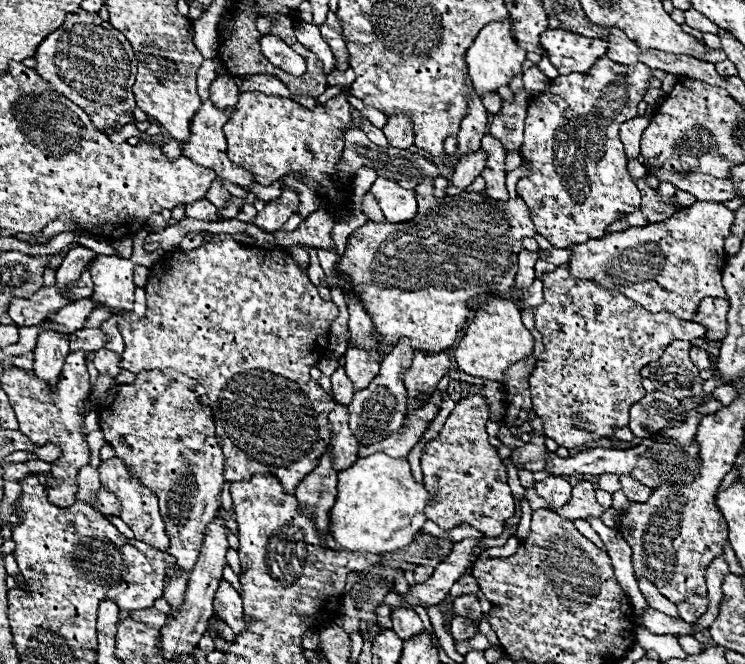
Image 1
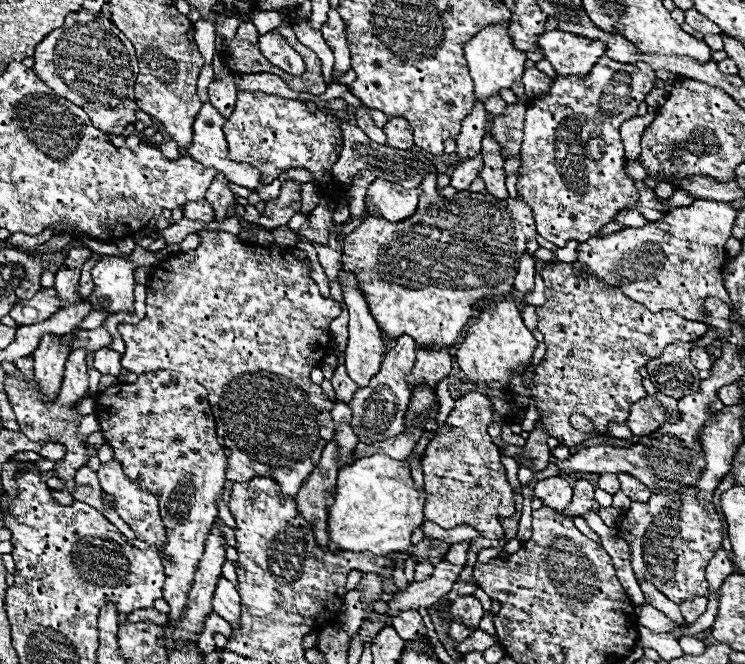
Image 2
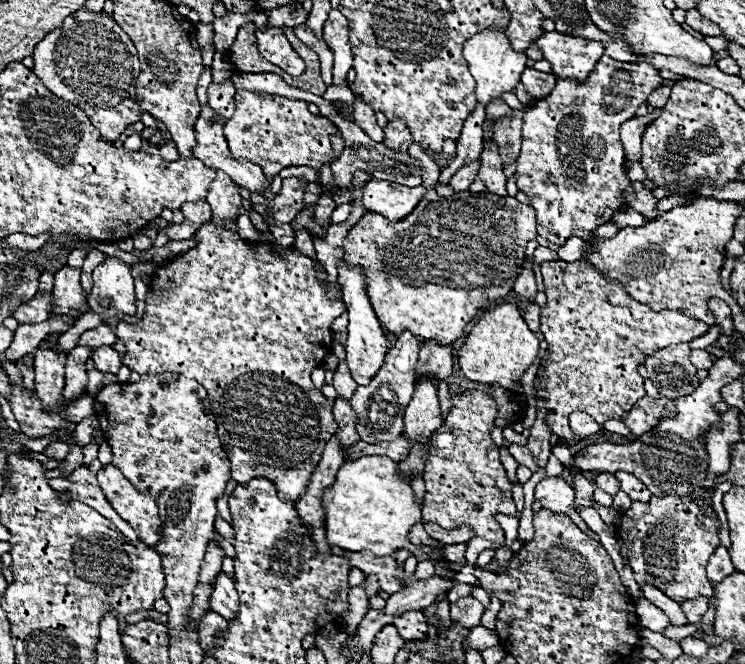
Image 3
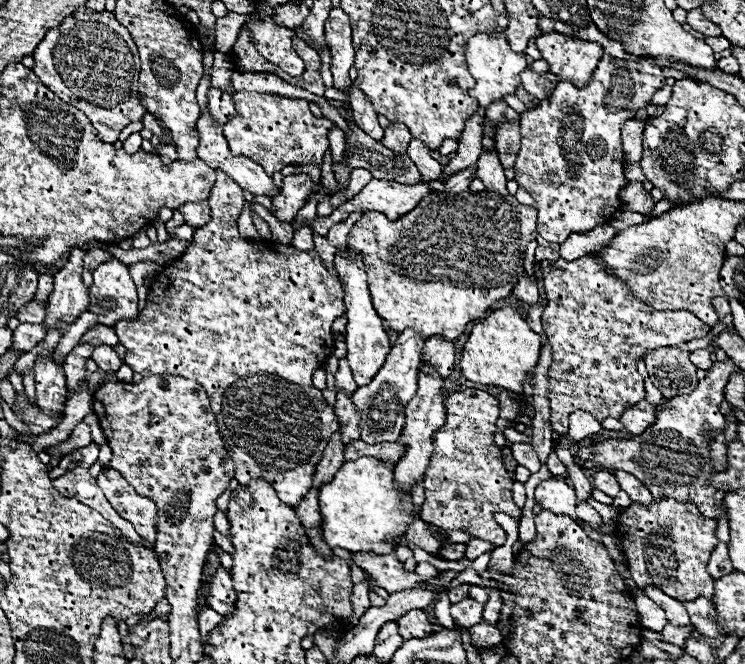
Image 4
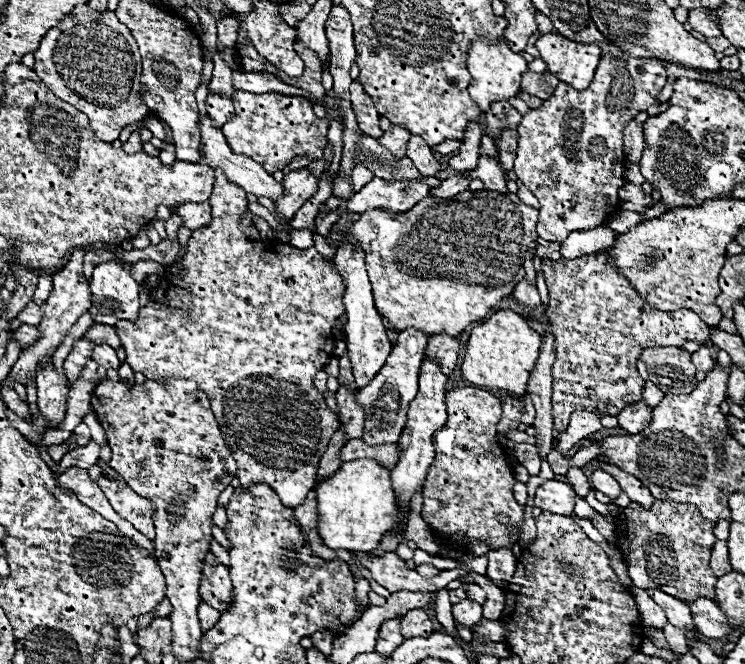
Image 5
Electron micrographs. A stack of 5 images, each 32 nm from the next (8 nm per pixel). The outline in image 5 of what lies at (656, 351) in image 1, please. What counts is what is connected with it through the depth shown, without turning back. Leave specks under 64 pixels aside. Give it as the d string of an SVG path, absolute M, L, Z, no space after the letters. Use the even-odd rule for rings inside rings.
M594 252L574 260L542 260L542 272L548 286L550 302L546 306L548 330L554 336L556 360L552 364L552 422L558 432L566 432L568 416L574 410L590 410L598 418L618 416L628 404L642 400L644 380L636 372L636 362L642 348L654 346L682 346L690 340L708 340L710 326L704 324L694 312L677 310L666 312L648 306L624 276L608 262L606 252Z

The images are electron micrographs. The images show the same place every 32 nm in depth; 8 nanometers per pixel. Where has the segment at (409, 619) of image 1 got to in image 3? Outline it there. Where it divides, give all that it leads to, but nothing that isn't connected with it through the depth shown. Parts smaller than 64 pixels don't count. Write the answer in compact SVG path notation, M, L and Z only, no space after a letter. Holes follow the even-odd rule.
M408 610L394 618L394 626L404 640L424 640L428 636L428 626L420 610Z

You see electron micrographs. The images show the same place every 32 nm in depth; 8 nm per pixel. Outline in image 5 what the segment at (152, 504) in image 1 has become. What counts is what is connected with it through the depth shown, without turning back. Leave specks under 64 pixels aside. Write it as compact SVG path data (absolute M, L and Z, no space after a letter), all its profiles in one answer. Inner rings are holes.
M102 474L98 478L98 486L124 520L132 522L134 528L148 540L154 540L154 506L150 500L138 496L120 476L110 478Z

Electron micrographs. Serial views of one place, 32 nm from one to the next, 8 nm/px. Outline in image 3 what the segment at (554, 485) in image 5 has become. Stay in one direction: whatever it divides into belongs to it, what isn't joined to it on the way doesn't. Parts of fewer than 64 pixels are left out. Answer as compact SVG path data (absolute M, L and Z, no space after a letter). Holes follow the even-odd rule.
M558 476L544 478L536 484L534 494L536 494L536 500L540 500L544 508L550 508L556 514L568 514L570 518L576 518L576 510L572 508L574 488L566 480Z

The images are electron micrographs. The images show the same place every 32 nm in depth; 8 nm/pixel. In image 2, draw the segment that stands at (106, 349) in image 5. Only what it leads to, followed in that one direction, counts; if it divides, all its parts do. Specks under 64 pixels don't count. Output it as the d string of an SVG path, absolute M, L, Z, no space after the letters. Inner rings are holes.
M100 348L94 352L94 368L100 374L110 374L110 376L118 376L122 366L120 366L120 354L108 348Z

